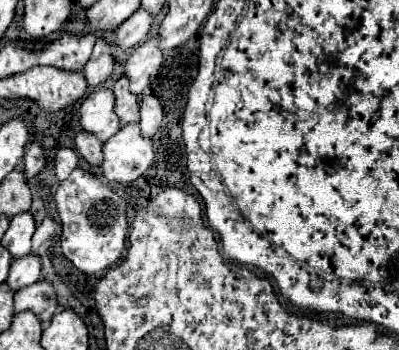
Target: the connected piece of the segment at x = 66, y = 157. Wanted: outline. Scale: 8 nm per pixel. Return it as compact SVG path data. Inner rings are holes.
M63 147L57 151L55 155L55 171L57 171L57 179L63 181L69 177L69 173L79 165L79 157L75 153L75 149Z

